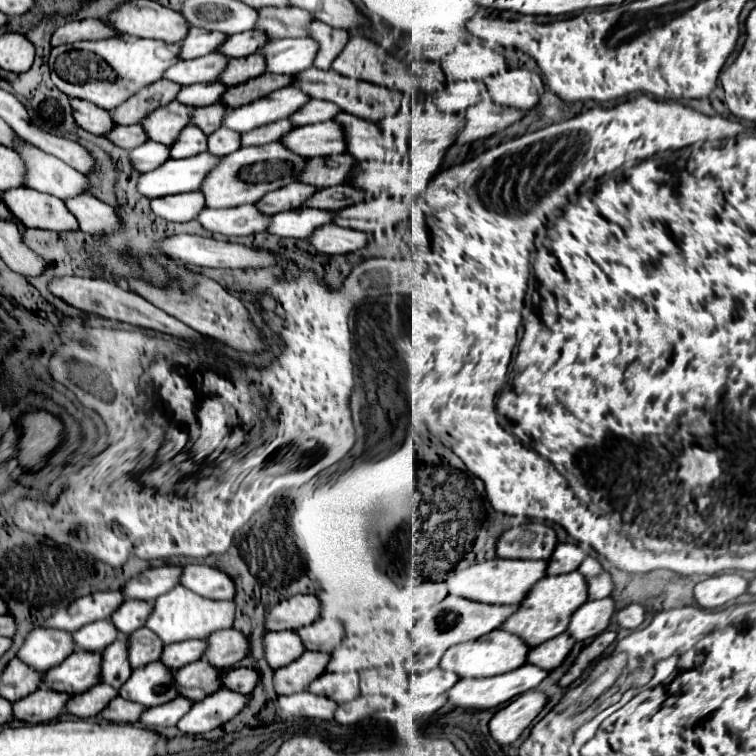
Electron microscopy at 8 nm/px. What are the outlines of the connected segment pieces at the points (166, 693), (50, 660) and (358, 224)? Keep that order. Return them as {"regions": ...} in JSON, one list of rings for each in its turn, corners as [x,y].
{"regions":[[[[160,661],[148,663],[144,669],[132,671],[130,679],[120,687],[118,695],[144,707],[162,705],[178,697],[172,673]]],[[[38,627],[28,633],[16,657],[28,667],[36,669],[38,673],[44,673],[52,665],[62,663],[74,649],[76,647],[74,647],[70,633]]],[[[370,199],[362,201],[362,205],[350,205],[346,209],[334,211],[332,223],[364,233],[374,233],[376,229],[394,227],[406,217],[406,207],[396,205],[394,199]]]]}

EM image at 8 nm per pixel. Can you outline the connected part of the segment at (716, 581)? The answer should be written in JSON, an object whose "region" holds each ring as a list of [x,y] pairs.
{"region":[[[722,573],[722,575],[714,575],[714,577],[700,581],[694,587],[694,599],[700,607],[714,609],[746,593],[746,587],[748,587],[748,581],[742,579],[740,575]]]}

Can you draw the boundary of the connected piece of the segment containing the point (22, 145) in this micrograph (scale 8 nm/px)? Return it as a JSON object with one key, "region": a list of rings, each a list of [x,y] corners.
{"region":[[[14,135],[14,153],[24,163],[24,185],[60,199],[88,191],[86,175],[78,173],[58,157],[44,153],[22,137]]]}

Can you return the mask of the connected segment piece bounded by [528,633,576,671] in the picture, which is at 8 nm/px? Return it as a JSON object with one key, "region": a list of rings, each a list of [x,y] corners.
{"region":[[[562,633],[550,641],[544,641],[538,647],[532,647],[528,653],[528,663],[534,663],[546,671],[552,671],[564,661],[564,657],[570,653],[574,643],[576,641],[568,633]]]}

